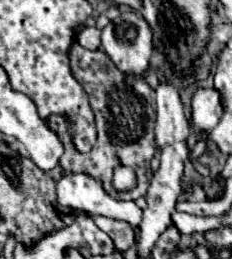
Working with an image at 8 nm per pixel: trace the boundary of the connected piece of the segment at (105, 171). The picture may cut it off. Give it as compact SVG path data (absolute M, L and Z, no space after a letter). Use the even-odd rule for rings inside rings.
M74 41L70 47L70 69L72 69L72 75L80 79L82 87L86 89L90 97L90 107L94 111L96 127L98 127L98 145L94 145L94 149L88 155L78 153L72 145L72 135L68 131L66 119L60 115L50 115L46 123L50 125L50 129L54 129L54 133L58 133L58 139L64 145L60 167L68 173L86 173L98 179L110 197L122 199L122 195L112 189L112 183L110 183L112 171L116 165L122 165L122 163L132 165L138 173L138 185L134 191L126 193L126 199L136 201L138 197L144 197L150 185L150 177L152 177L150 161L156 155L154 89L146 83L144 77L130 77L128 73L122 73L110 61L110 57L106 57L102 49L90 51L90 49L84 49L78 41ZM124 77L126 77L126 87L124 87Z

